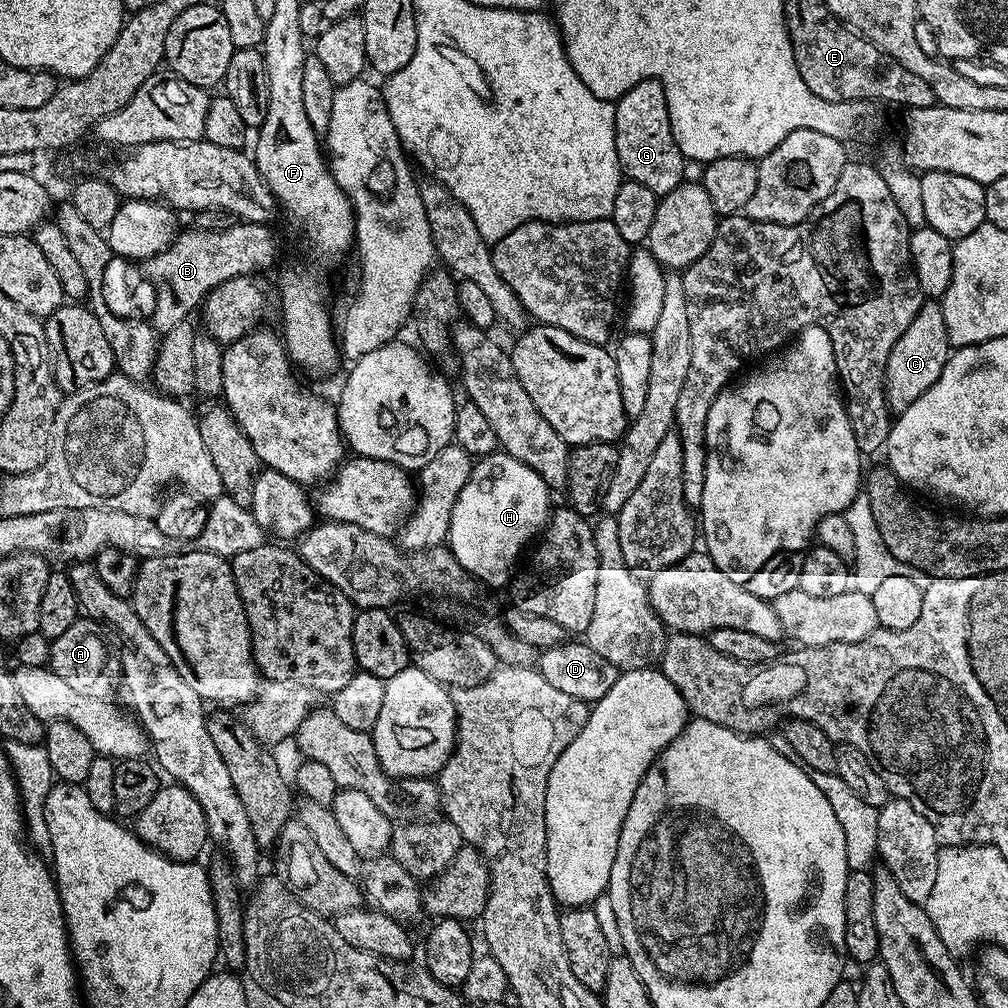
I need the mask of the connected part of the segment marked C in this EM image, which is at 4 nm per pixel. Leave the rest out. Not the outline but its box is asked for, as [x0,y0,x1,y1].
[884,299,950,414]

